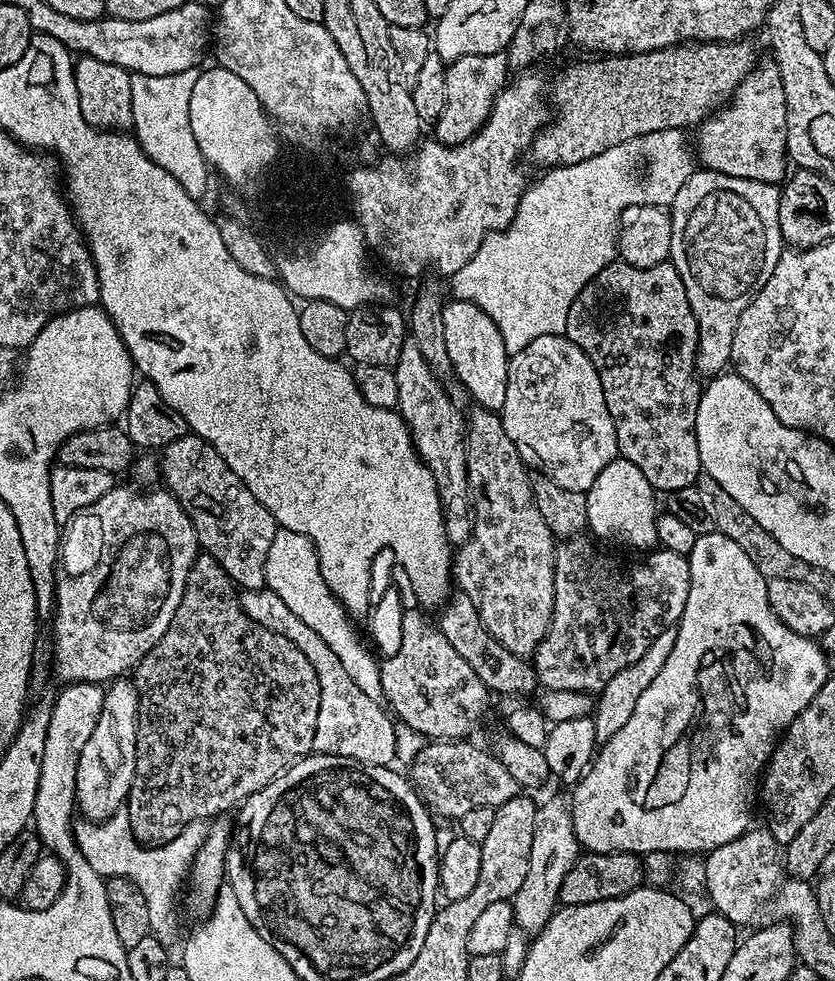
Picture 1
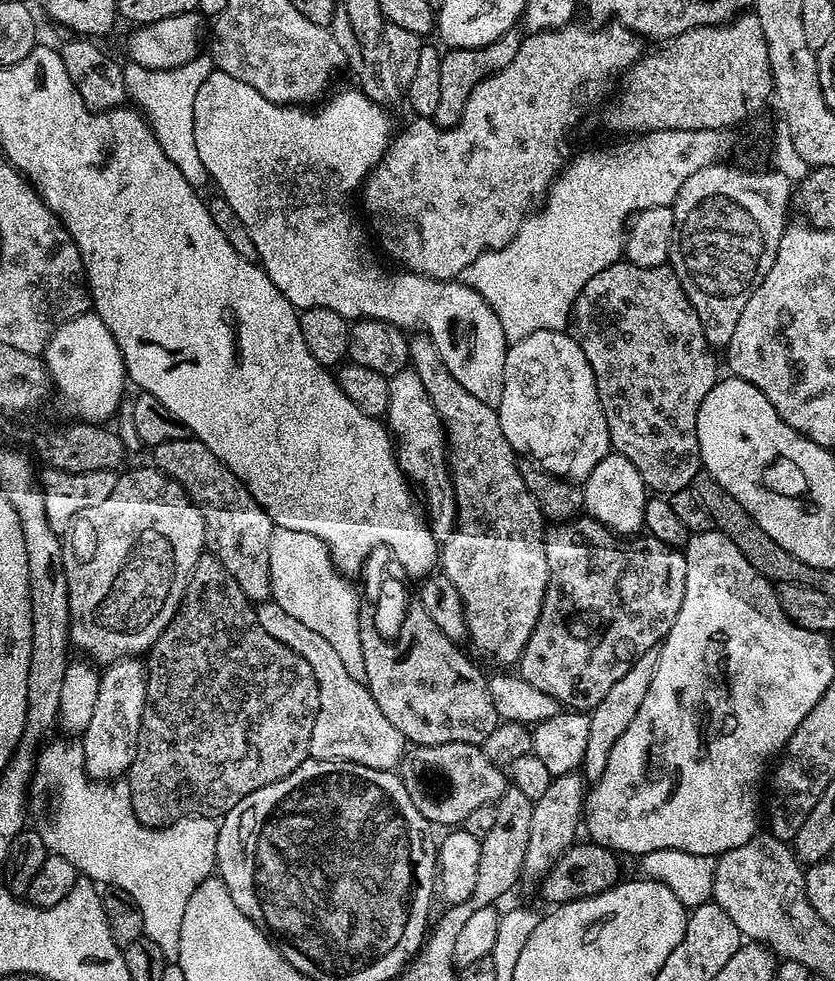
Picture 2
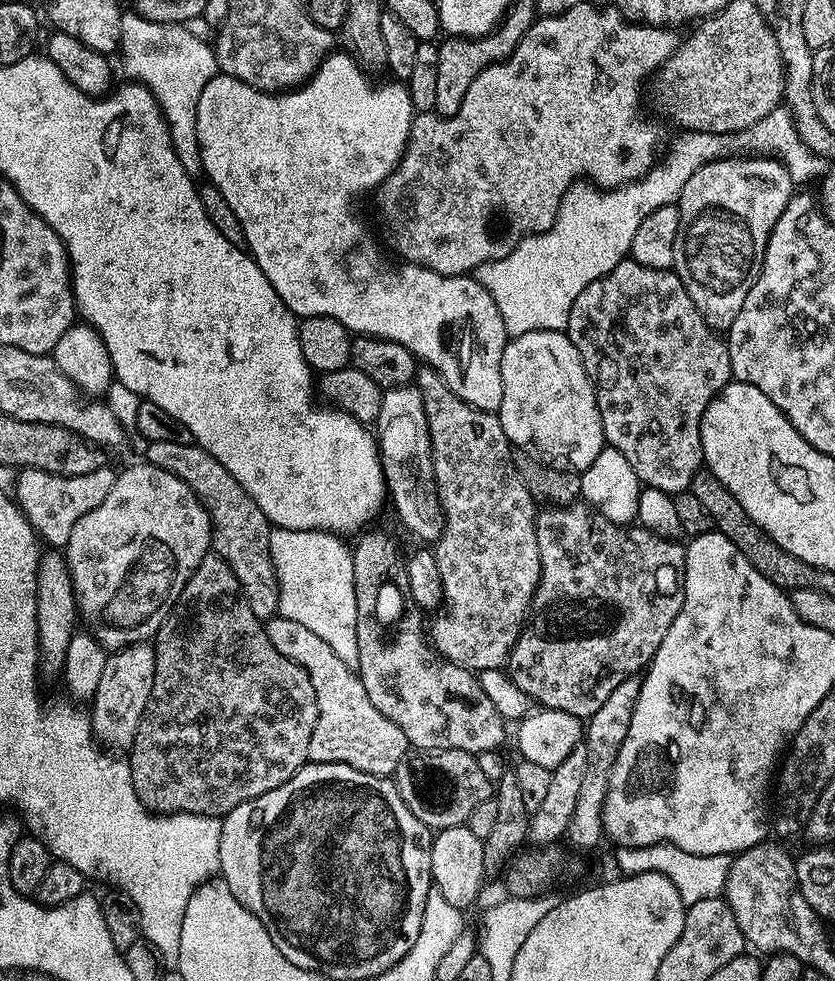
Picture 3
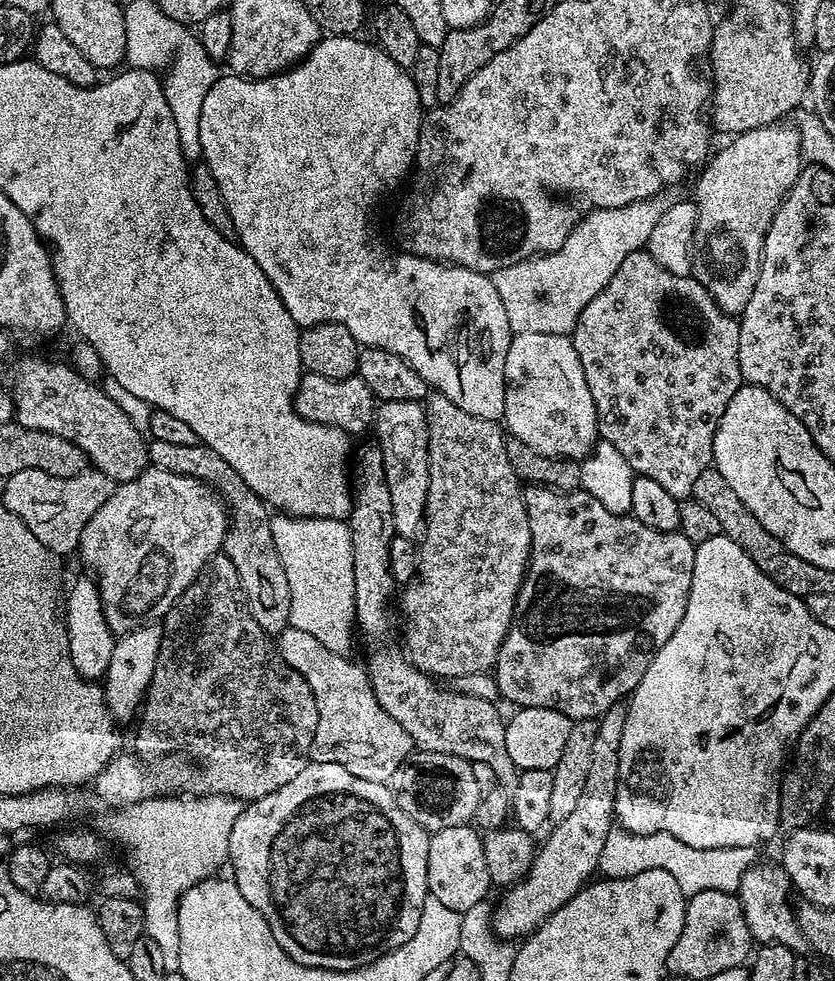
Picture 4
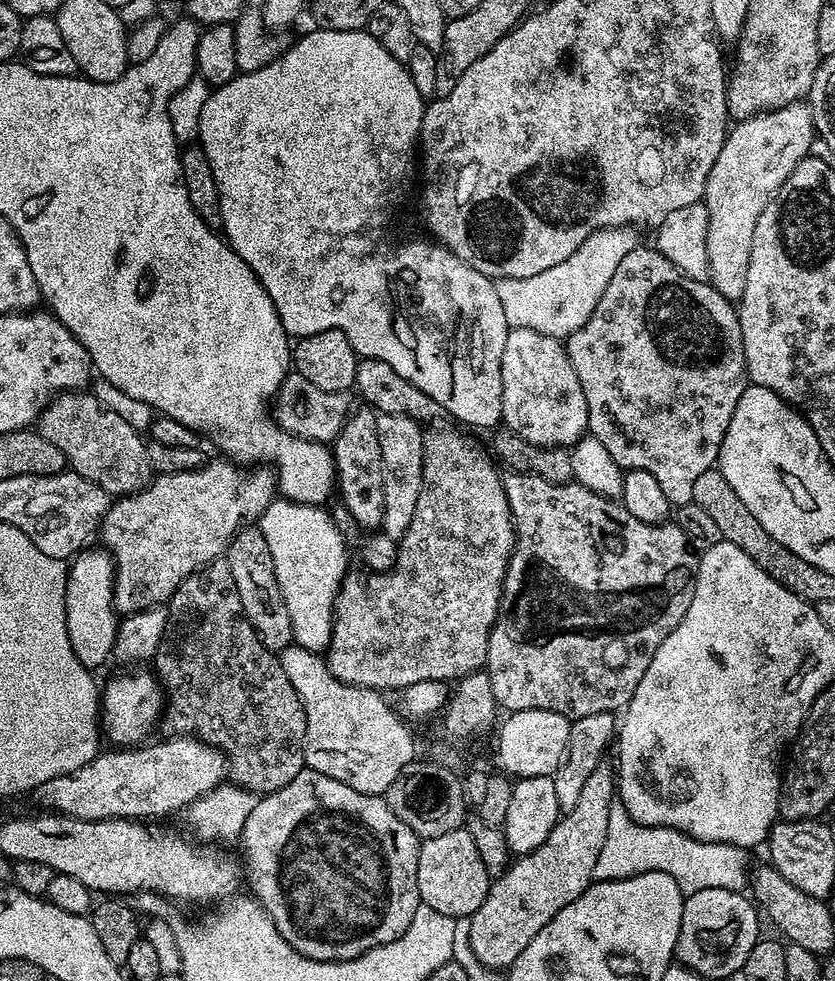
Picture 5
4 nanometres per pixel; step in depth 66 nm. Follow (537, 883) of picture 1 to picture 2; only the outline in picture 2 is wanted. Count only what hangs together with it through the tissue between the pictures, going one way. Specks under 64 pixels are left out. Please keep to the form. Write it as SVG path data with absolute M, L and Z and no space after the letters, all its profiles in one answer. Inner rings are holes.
M573 770L554 776L546 794L534 801L530 814L530 843L526 845L523 875L539 881L548 875L558 857L577 843L576 827L581 827L586 799L586 781L579 771Z

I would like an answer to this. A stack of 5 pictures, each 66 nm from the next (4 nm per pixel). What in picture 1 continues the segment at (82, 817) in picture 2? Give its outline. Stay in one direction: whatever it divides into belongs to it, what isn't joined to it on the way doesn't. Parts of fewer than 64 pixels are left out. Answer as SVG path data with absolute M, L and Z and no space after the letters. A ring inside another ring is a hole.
M121 810L113 814L109 820L103 822L93 822L88 819L81 819L75 825L74 831L76 841L82 850L82 854L86 858L86 862L90 862L90 866L99 876L109 878L117 876L118 878L128 879L130 883L141 891L142 897L149 904L149 926L151 935L158 938L158 942L172 946L175 945L176 939L179 941L180 924L176 918L176 895L181 895L182 889L185 887L188 873L192 871L192 863L198 854L198 850L202 846L202 842L206 838L209 825L203 820L196 820L192 824L187 824L182 830L182 834L178 834L178 838L174 838L168 844L159 846L149 846L142 844L138 838L134 838L134 830L130 830L130 822L128 821L127 811Z

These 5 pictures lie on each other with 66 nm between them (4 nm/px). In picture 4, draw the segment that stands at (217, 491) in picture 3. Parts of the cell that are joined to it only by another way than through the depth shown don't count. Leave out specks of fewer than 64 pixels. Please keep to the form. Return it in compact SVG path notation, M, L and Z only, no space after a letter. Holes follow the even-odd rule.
M149 439L146 444L148 463L153 468L170 470L170 474L189 476L200 480L219 496L227 513L228 529L224 532L223 555L234 562L240 585L248 603L250 614L258 626L269 636L276 638L282 629L289 627L290 590L286 586L286 572L276 553L274 538L270 534L272 516L270 509L232 467L213 448L199 443L194 446L177 446L170 442Z

